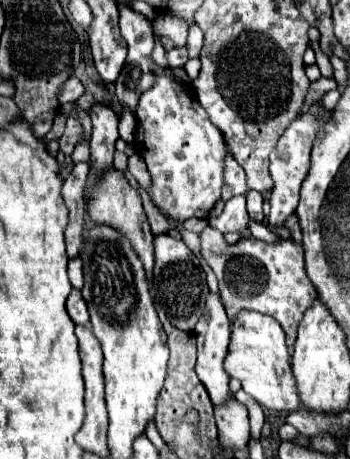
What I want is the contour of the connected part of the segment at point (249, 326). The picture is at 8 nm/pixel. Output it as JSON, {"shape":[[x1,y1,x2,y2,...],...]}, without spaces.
{"shape":[[240,312,240,316,232,324,230,348,224,360,224,368,228,368,230,378,238,378,242,382,242,390,258,400,262,406,278,412,304,410,290,368,290,352,286,346,284,330,270,316,258,312]]}

